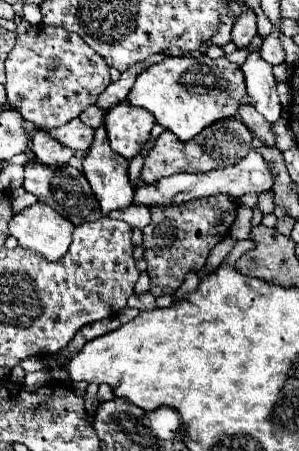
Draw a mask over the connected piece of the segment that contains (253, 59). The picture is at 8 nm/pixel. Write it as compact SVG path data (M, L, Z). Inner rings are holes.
M254 50L248 54L248 58L242 66L242 72L246 78L246 90L250 94L254 108L268 122L276 122L282 114L282 104L278 100L272 66L260 58L258 50Z

